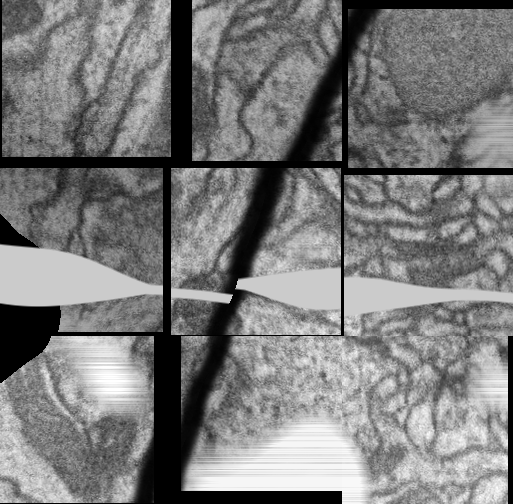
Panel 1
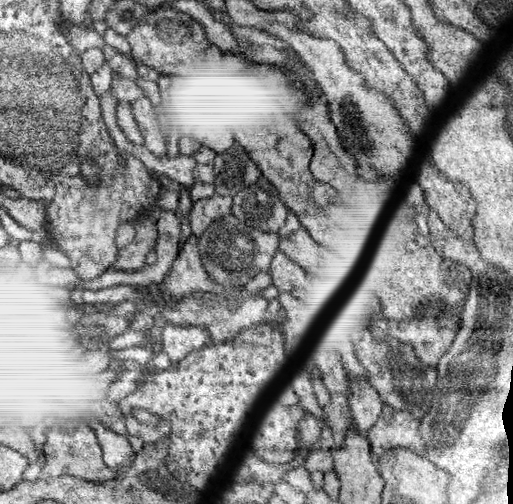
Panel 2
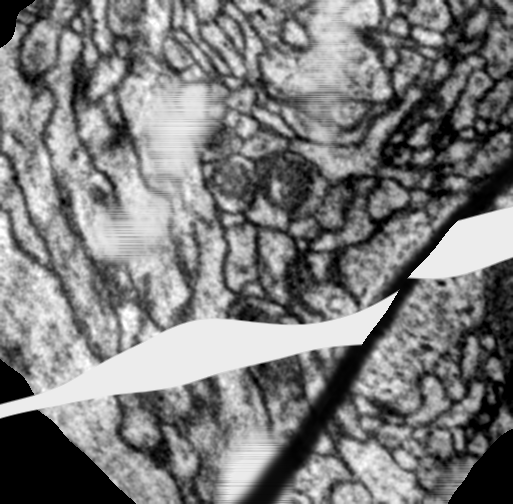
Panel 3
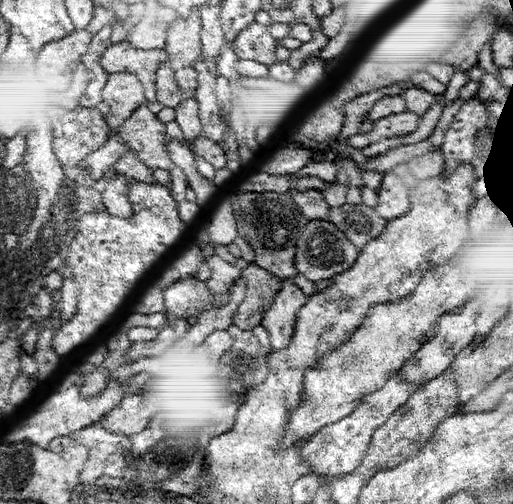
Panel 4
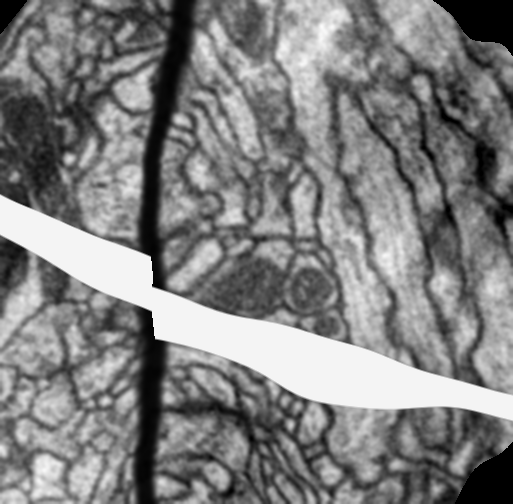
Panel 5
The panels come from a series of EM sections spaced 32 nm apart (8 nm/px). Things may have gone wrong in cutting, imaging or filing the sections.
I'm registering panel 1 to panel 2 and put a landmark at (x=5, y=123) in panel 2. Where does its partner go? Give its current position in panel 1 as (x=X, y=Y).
(x=468, y=71)

